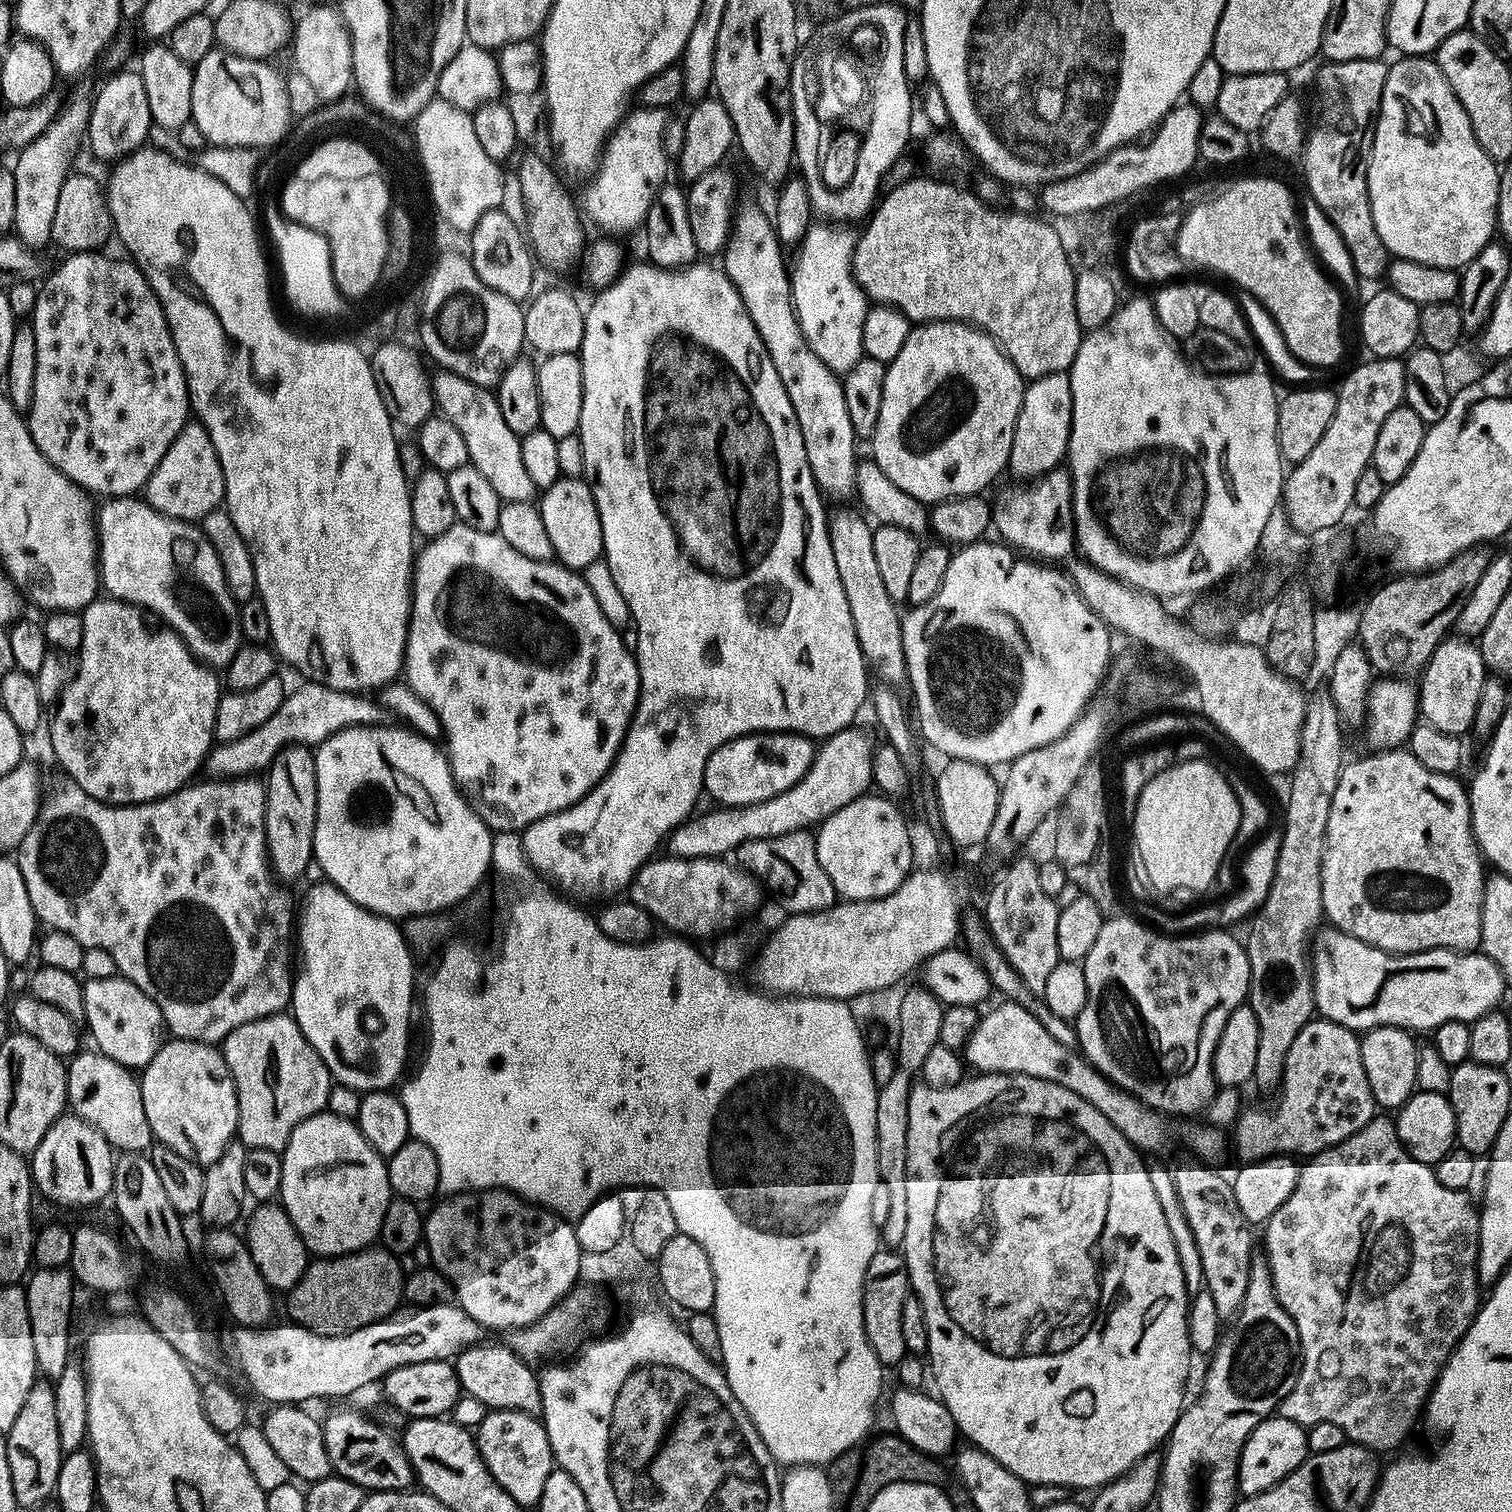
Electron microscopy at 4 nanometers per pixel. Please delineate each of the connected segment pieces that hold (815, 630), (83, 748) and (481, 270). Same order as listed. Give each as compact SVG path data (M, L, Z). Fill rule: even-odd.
M651 262L643 263L632 265L629 263L608 287L599 289L595 293L597 295L596 301L590 306L587 305L584 313L584 333L582 334L582 346L578 353L580 365L582 366L582 418L580 419L578 435L582 442L582 458L584 459L583 479L587 480L590 487L592 487L594 502L598 506L598 518L602 518L603 559L608 561L610 574L614 574L614 583L618 586L618 590L622 590L622 598L626 598L626 606L630 606L631 623L634 628L636 624L634 655L638 666L638 674L640 675L640 697L636 700L636 712L628 724L627 732L624 733L624 741L620 744L616 761L609 768L608 773L578 802L574 802L569 808L563 808L561 812L555 812L552 816L534 822L529 828L523 829L522 832L524 856L528 859L529 865L535 871L537 868L545 876L543 879L553 889L559 890L565 897L576 902L600 899L600 901L603 901L605 898L612 898L623 893L620 891L623 888L625 891L631 885L638 869L653 859L654 852L652 850L659 842L661 845L668 833L673 832L678 825L684 823L693 815L692 796L701 795L704 767L710 758L710 754L714 750L718 750L718 746L722 746L739 736L751 736L753 732L796 732L799 736L809 738L817 738L816 736L827 738L838 734L844 728L853 727L855 720L852 719L859 714L860 707L863 704L865 707L870 696L870 683L868 684L868 680L870 681L870 669L864 663L864 655L858 646L858 638L854 634L854 622L850 618L850 606L846 602L846 590L842 590L842 578L838 578L838 566L834 566L834 550L830 550L830 538L828 537L829 517L826 512L824 516L825 501L822 499L820 489L816 486L816 479L810 470L810 462L806 462L806 446L802 442L802 430L798 426L794 406L790 406L790 398L786 398L786 386L782 386L782 378L778 378L778 370L774 370L774 362L770 362L770 354L766 354L766 346L762 342L754 322L748 316L746 306L734 286L734 282L730 282L728 275L719 267L711 268L708 265L711 263L708 262L689 264L686 268L659 268L658 265Z
M97 598L83 609L82 612L82 642L78 649L78 667L75 676L65 685L60 693L58 703L55 705L56 713L52 716L52 725L48 728L48 740L52 743L52 752L56 755L58 763L64 767L69 781L78 785L86 794L103 804L123 806L126 804L148 804L152 800L163 800L165 796L180 791L193 779L196 771L205 767L208 754L214 747L214 733L216 730L216 715L218 702L222 695L222 680L215 671L206 664L201 664L195 654L184 645L184 640L176 631L167 626L161 626L149 613L125 600L111 598Z
M495 208L482 216L470 233L472 252L470 259L478 278L490 286L498 294L517 302L524 302L533 295L532 264L534 256L530 251L529 241L525 233L504 213L504 210Z

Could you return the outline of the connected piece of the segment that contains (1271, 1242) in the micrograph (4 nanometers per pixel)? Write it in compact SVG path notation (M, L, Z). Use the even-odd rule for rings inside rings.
M1377 1114L1371 1122L1362 1126L1360 1132L1354 1133L1340 1144L1317 1152L1301 1167L1300 1177L1286 1202L1274 1210L1274 1214L1263 1225L1264 1249L1263 1255L1272 1272L1272 1285L1276 1291L1276 1301L1284 1307L1286 1314L1294 1322L1300 1339L1300 1373L1298 1382L1290 1394L1280 1403L1279 1415L1290 1422L1298 1422L1305 1430L1313 1428L1318 1422L1334 1422L1342 1426L1345 1437L1351 1443L1372 1449L1377 1454L1395 1453L1400 1443L1412 1432L1416 1419L1421 1419L1425 1411L1428 1395L1456 1348L1456 1344L1466 1334L1470 1322L1476 1317L1476 1309L1482 1303L1481 1281L1476 1275L1478 1262L1478 1230L1480 1229L1480 1214L1477 1205L1472 1204L1467 1191L1455 1192L1442 1182L1438 1182L1433 1165L1423 1164L1404 1149L1404 1143L1398 1138L1395 1123Z

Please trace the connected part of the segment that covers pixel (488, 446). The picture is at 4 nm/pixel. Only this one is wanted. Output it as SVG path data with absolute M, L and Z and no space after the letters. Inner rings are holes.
M440 370L437 373L432 376L432 389L436 395L439 415L458 426L462 439L466 441L468 459L472 467L485 476L490 486L494 486L501 501L533 503L537 499L538 489L522 462L520 437L514 434L514 430L510 430L510 426L506 426L502 418L495 391L478 386L447 370Z

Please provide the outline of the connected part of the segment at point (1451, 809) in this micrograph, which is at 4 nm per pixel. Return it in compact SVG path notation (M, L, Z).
M1403 747L1372 750L1367 754L1369 756L1360 756L1357 760L1349 759L1345 763L1338 778L1338 790L1334 790L1334 798L1330 802L1330 818L1326 826L1324 861L1322 862L1322 902L1327 923L1362 942L1381 948L1383 952L1407 954L1429 952L1431 948L1479 949L1486 864L1472 833L1472 815L1468 805L1467 787L1463 783L1460 785L1455 775L1438 774L1422 766L1422 762L1418 762L1418 758L1414 758L1414 754Z

